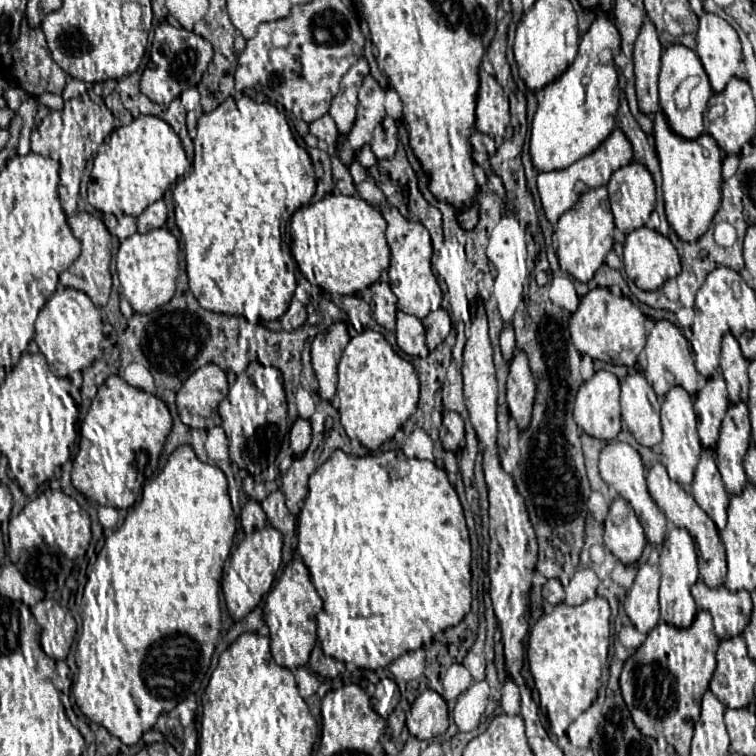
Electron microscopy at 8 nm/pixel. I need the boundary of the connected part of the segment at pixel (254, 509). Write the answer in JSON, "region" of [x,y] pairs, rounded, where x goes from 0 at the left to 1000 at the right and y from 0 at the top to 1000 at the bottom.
{"region":[[[331,660],[323,671],[320,671],[320,679],[317,679],[317,692],[320,692],[320,700],[325,705],[333,705],[339,700],[347,700],[352,694],[352,681],[344,671],[341,663]]]}

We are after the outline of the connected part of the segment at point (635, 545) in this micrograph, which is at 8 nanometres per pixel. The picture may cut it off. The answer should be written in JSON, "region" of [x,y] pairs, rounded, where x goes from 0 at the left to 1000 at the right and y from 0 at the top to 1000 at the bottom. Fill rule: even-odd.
{"region":[[[823,657],[807,668],[807,679],[799,692],[799,718],[825,747],[839,747],[849,737],[854,708],[839,673]]]}

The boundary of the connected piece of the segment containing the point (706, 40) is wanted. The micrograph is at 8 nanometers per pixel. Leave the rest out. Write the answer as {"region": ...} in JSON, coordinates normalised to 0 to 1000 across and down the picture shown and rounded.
{"region":[[[931,17],[921,46],[921,73],[929,81],[944,123],[955,120],[955,115],[960,115],[960,110],[976,97],[981,81],[976,44],[950,20]]]}

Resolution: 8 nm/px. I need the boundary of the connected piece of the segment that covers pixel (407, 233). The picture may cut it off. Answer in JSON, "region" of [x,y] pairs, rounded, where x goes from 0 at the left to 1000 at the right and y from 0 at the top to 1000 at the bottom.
{"region":[[[468,210],[463,216],[463,231],[468,237],[468,247],[474,253],[474,258],[484,266],[495,266],[497,274],[503,274],[503,279],[508,282],[511,292],[513,292],[513,303],[511,303],[511,316],[519,332],[519,348],[513,356],[513,374],[521,385],[521,390],[526,393],[526,409],[542,417],[550,417],[553,422],[561,422],[569,411],[575,411],[583,406],[585,385],[574,361],[571,361],[571,319],[569,319],[569,308],[566,303],[553,295],[553,292],[540,292],[537,287],[529,284],[529,279],[524,274],[519,274],[508,255],[500,250],[495,234],[476,218],[474,210]]]}

